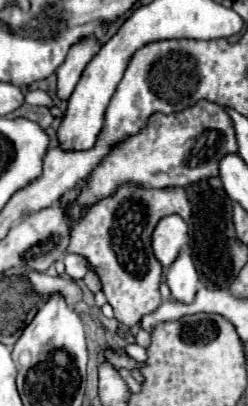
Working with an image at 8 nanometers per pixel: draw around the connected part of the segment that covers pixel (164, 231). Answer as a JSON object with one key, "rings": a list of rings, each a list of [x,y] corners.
{"rings":[[[172,214],[158,222],[152,236],[152,250],[156,258],[162,262],[162,266],[168,268],[178,258],[186,242],[188,242],[188,224],[180,216]]]}

